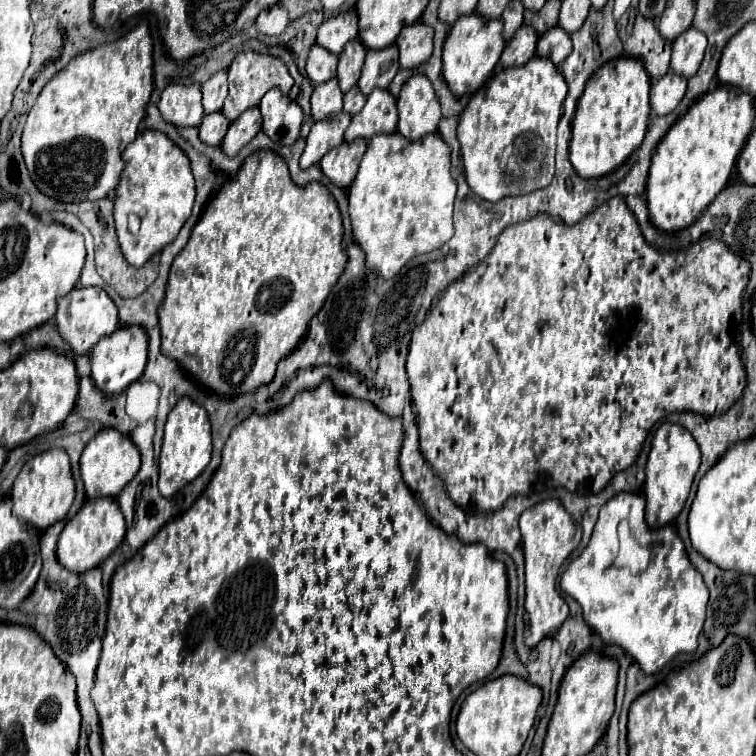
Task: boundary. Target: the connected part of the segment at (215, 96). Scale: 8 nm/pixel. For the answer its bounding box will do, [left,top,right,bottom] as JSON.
[203,70,227,114]

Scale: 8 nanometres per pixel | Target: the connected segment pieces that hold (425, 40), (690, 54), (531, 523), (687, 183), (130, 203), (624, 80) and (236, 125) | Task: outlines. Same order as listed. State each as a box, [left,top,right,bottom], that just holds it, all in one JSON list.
[[397,22,433,70],[671,28,707,78],[519,498,581,648],[647,86,755,232],[115,130,195,268],[569,58,651,178],[221,108,261,158]]

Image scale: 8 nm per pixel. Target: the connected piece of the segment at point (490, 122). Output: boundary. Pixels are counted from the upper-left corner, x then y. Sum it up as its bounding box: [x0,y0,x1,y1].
[459,58,567,200]

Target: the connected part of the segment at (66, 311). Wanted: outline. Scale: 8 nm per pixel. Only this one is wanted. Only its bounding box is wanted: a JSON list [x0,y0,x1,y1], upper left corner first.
[57,288,117,354]

